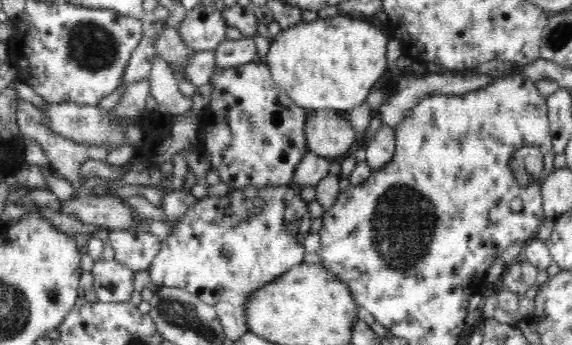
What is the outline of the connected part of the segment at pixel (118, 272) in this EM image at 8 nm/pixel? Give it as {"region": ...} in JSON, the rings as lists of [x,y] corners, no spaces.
{"region":[[[115,258],[100,259],[93,264],[93,289],[99,302],[128,302],[135,290],[133,286],[134,270]]]}

